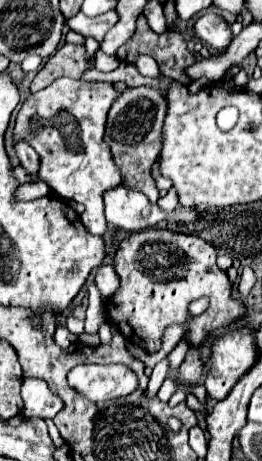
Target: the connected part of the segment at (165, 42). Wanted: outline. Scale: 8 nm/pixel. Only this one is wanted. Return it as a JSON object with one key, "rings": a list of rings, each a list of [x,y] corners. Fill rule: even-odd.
{"rings":[[[139,16],[139,26],[135,34],[123,44],[123,48],[117,52],[123,62],[135,62],[137,54],[149,54],[157,60],[159,70],[163,76],[177,80],[181,84],[191,84],[191,78],[187,76],[187,68],[193,66],[197,60],[189,48],[181,48],[181,36],[175,32],[157,34],[149,28],[147,18]]]}

